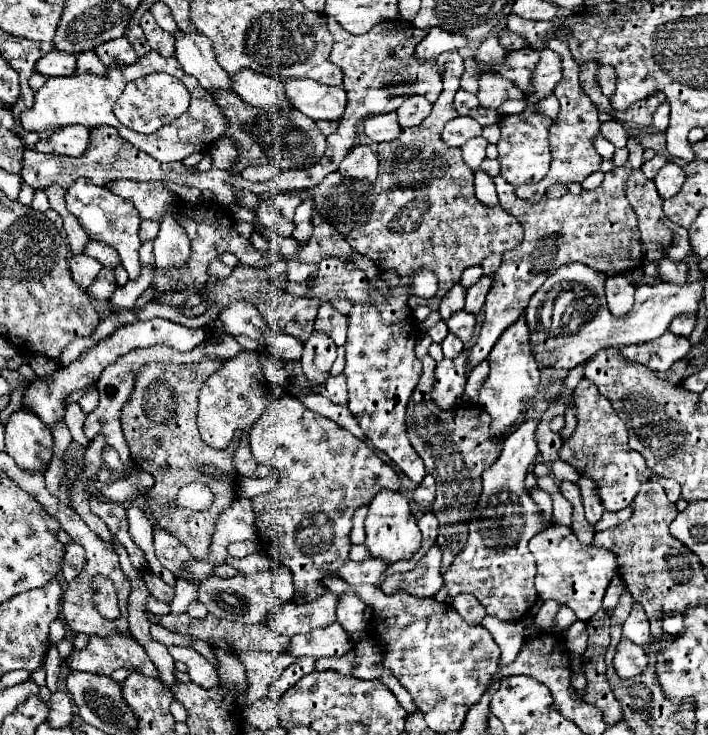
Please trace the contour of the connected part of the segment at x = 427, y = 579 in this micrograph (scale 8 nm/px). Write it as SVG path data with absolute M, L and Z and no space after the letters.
M433 545L413 571L393 573L391 577L387 577L381 583L381 591L389 593L389 595L405 591L405 593L411 593L415 597L433 597L443 585L441 555L443 555L441 547Z

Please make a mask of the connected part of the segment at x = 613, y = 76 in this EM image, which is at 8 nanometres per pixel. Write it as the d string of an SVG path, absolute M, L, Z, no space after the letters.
M601 65L599 71L597 71L597 81L603 89L603 93L607 97L611 97L615 93L615 81L617 81L617 73L609 67L609 65Z

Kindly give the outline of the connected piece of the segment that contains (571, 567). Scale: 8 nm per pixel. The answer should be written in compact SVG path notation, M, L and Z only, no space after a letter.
M555 523L529 541L529 551L533 553L537 563L535 589L543 601L555 599L557 603L571 607L581 621L591 619L599 611L603 593L611 577L617 575L617 559L611 551L583 545L570 526Z

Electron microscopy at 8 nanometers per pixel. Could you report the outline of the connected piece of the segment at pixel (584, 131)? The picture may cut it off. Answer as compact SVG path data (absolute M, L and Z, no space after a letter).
M557 27L555 33L551 35L547 47L553 49L555 53L561 55L563 59L563 77L561 81L555 85L553 95L559 99L561 109L557 119L551 123L549 127L549 145L551 145L551 167L547 171L547 177L543 177L543 181L537 181L533 185L519 185L515 187L515 195L529 199L529 201L539 201L543 197L543 193L547 191L549 185L553 183L581 183L585 177L589 177L591 173L599 171L601 165L601 157L595 151L593 145L593 137L599 135L599 119L597 119L597 107L593 105L593 101L585 95L585 91L581 89L579 83L579 63L575 59L571 59L571 51L567 49L567 29Z

